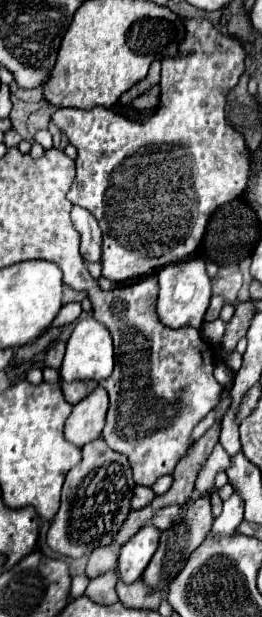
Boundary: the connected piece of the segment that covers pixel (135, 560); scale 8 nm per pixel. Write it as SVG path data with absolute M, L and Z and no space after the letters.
M152 524L140 528L120 550L118 556L118 574L126 584L136 582L158 550L160 530Z

